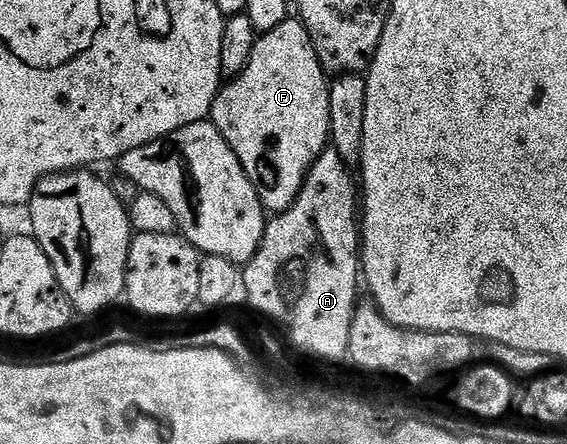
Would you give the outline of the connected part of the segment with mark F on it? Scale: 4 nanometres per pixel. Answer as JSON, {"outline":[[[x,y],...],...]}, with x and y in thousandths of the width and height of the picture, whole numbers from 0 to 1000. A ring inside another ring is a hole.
{"outline":[[[511,38],[490,65],[464,72],[441,119],[441,137],[423,169],[414,171],[381,209],[370,270],[418,347],[434,399],[446,410],[467,477],[492,480],[511,471],[540,408],[543,385],[580,329],[582,194],[580,171],[554,119],[550,86],[527,41]]]}

